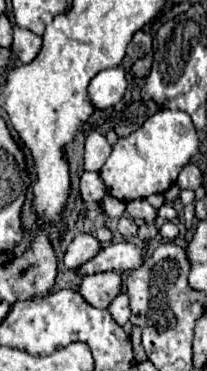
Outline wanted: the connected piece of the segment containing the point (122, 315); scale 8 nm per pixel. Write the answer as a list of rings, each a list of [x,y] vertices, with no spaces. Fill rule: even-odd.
[[[119,294],[111,304],[109,304],[109,308],[107,308],[109,312],[111,312],[111,316],[113,316],[113,320],[117,322],[117,324],[125,324],[127,320],[129,320],[129,316],[131,316],[131,312],[129,312],[129,298],[127,298],[127,294]]]

